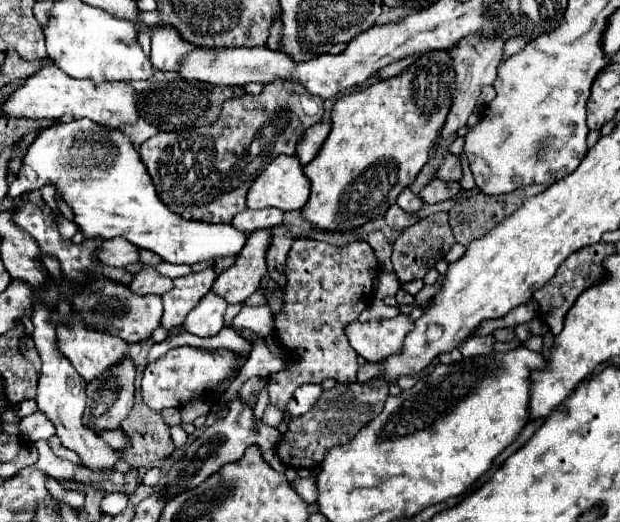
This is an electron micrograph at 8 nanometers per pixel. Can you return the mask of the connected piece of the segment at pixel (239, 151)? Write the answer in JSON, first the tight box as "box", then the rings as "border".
{"box":[138,81,322,223],"border":[[[274,81],[264,85],[264,91],[256,97],[234,97],[224,103],[218,121],[210,127],[198,127],[190,131],[158,133],[138,147],[140,159],[146,165],[158,197],[168,205],[170,211],[182,215],[184,219],[198,219],[208,223],[230,223],[232,217],[246,209],[246,193],[258,173],[266,169],[268,161],[280,153],[292,155],[300,135],[314,123],[322,119],[322,99],[310,95],[296,81]]]}

